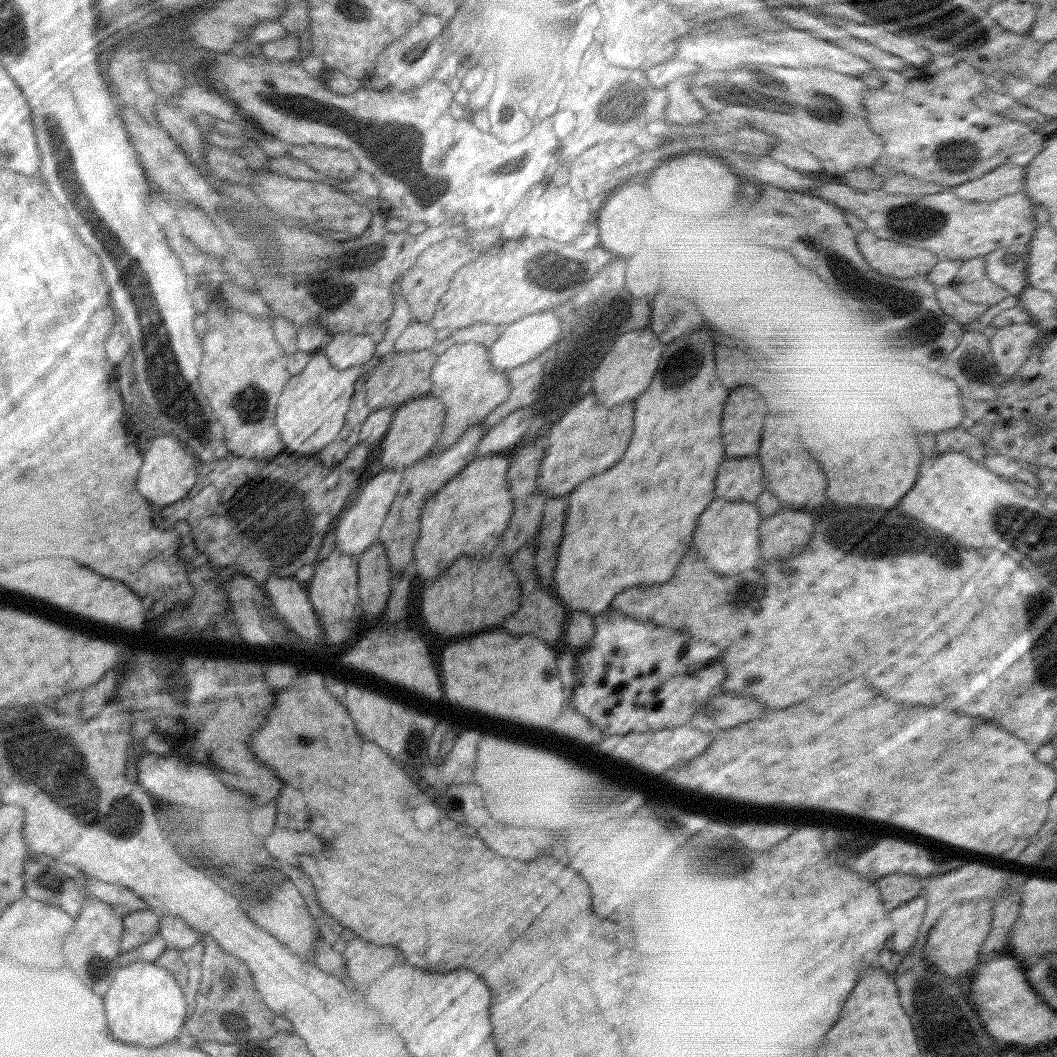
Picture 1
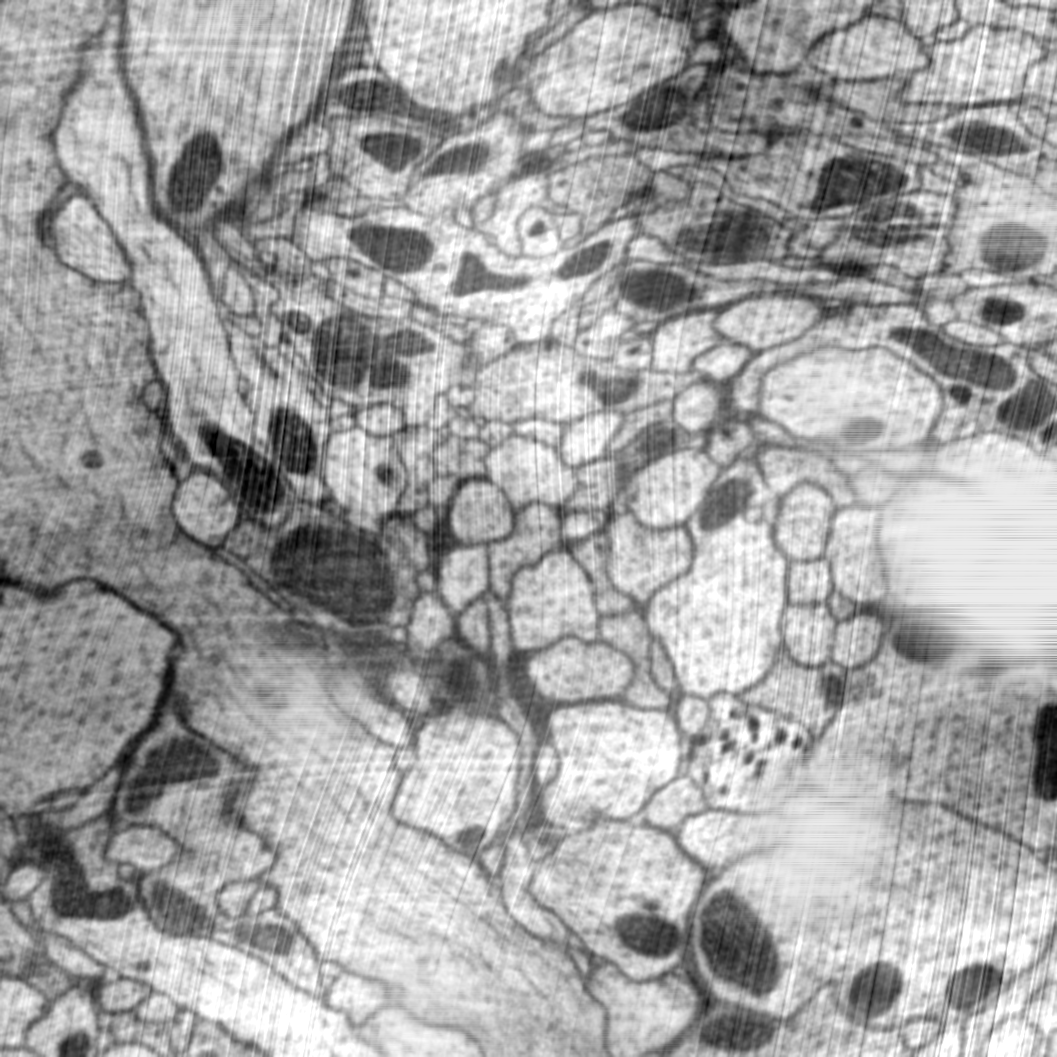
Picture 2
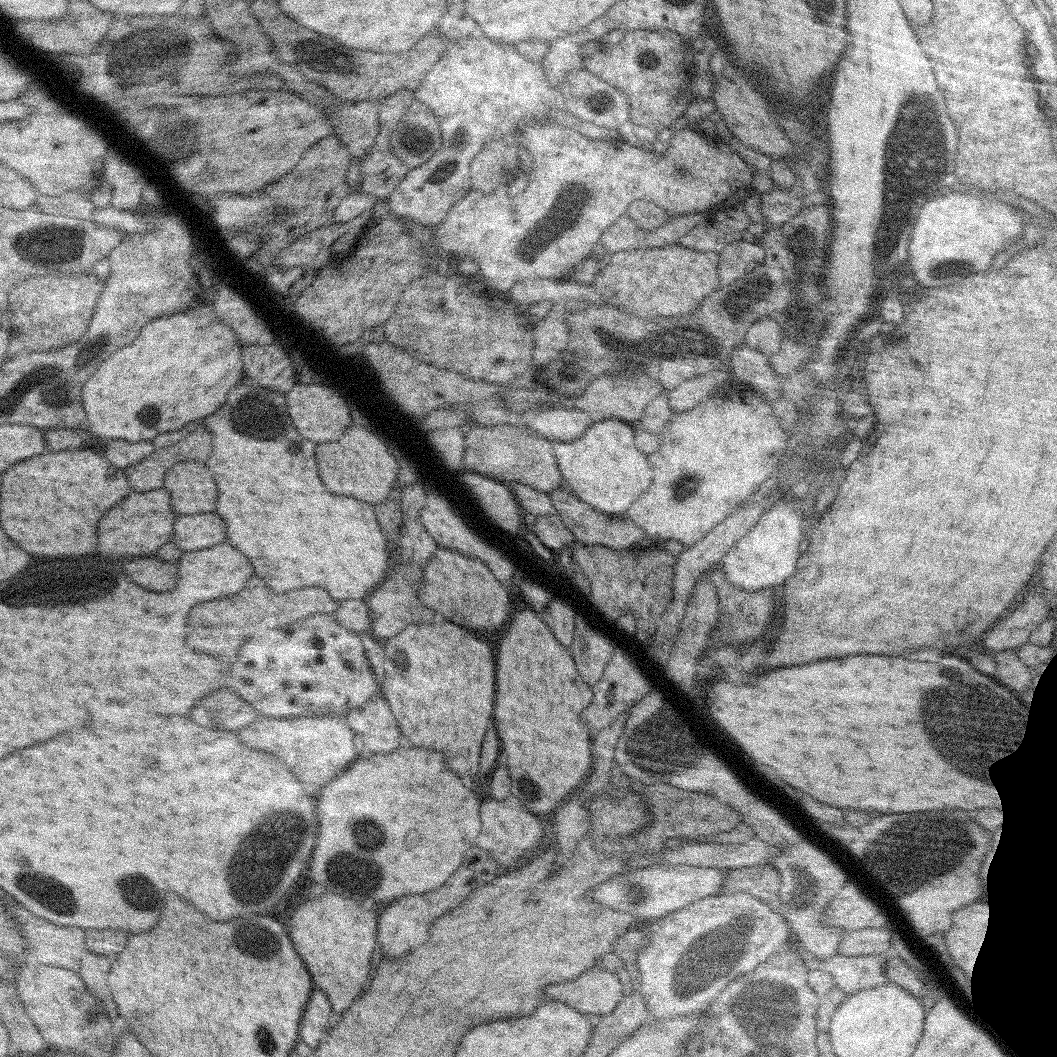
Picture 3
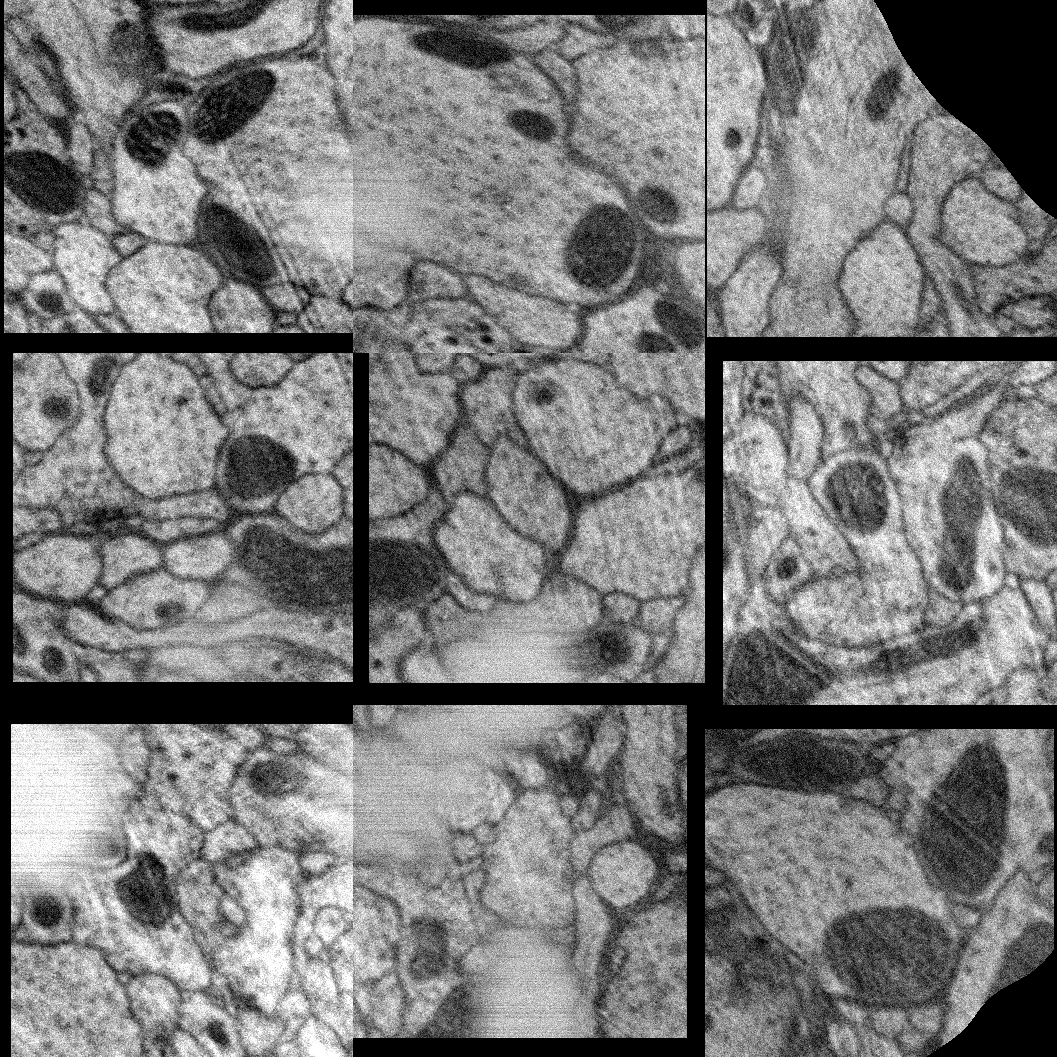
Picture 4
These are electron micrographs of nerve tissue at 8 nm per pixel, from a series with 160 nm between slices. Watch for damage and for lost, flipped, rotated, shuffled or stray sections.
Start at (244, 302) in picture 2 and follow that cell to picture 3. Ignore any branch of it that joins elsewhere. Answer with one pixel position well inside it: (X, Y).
(766, 335)

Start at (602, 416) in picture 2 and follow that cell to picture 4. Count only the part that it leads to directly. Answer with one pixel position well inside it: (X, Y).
(421, 670)

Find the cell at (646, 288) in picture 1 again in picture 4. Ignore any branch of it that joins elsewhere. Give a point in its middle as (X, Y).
(208, 556)

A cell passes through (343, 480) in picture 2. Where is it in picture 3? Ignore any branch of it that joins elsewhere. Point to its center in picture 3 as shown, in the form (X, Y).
(600, 468)

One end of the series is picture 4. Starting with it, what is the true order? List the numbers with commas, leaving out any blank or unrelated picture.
4, 3, 1, 2

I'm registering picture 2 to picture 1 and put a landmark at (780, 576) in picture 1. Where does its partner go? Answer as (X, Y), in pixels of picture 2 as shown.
(853, 674)

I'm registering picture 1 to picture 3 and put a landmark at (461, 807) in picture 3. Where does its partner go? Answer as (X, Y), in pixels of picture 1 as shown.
(487, 747)

